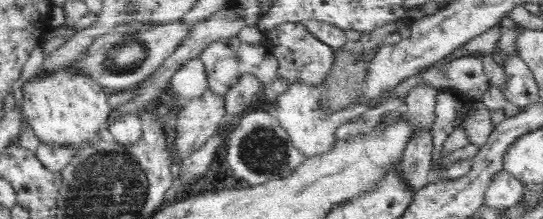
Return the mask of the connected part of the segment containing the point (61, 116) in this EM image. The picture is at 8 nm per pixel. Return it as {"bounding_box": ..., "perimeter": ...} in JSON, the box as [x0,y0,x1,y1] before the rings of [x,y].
{"bounding_box":[22,67,112,148],"perimeter":[[[72,67],[54,74],[40,74],[32,77],[22,87],[24,99],[22,109],[26,124],[41,143],[58,148],[86,148],[99,139],[101,131],[109,129],[112,107],[108,104],[102,86],[88,76],[74,72]]]}

